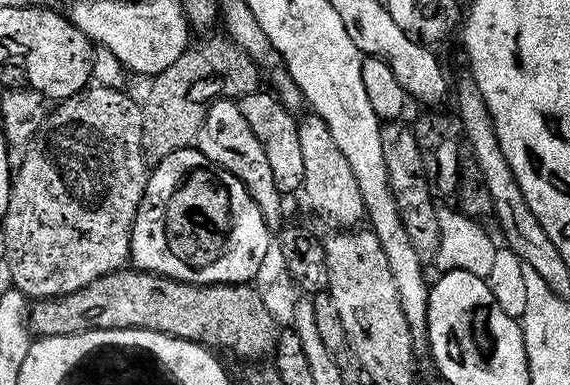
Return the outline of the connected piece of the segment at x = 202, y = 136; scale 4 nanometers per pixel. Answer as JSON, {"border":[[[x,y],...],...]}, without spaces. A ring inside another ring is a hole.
{"border":[[[218,98],[209,105],[209,113],[199,130],[195,147],[211,163],[219,165],[243,182],[243,186],[259,206],[269,229],[277,230],[282,227],[281,219],[285,216],[286,197],[279,190],[279,186],[275,186],[275,174],[271,170],[267,150],[263,142],[259,142],[254,130],[251,130],[247,118],[243,118],[243,110],[238,101]]]}

